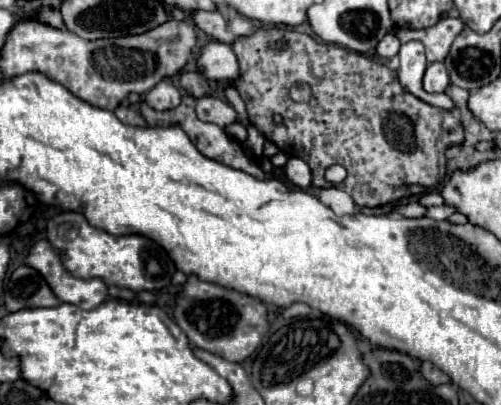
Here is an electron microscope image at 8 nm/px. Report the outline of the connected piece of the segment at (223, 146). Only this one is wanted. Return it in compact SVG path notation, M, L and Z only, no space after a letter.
M189 94L183 96L183 100L181 100L181 104L177 108L165 110L165 112L157 112L157 110L149 108L147 104L141 104L141 114L145 116L145 120L147 120L149 126L179 126L179 128L183 128L187 132L187 136L191 136L191 142L199 148L199 152L203 156L207 156L211 160L217 160L221 164L227 164L231 168L237 168L241 172L247 172L247 174L251 174L255 178L265 178L265 172L257 166L257 162L253 162L251 158L245 156L241 142L237 142L235 138L231 138L221 126L211 124L211 122L203 122L203 120L199 120L195 116L195 98L193 96L189 96Z

